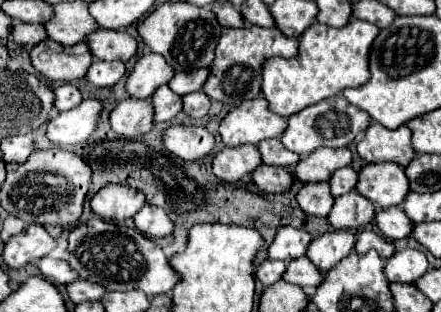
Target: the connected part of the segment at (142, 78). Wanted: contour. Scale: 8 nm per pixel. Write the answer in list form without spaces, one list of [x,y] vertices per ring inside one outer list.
[[[145,53],[137,59],[133,71],[127,75],[125,89],[131,97],[147,99],[159,85],[167,83],[171,77],[173,77],[173,67],[169,67],[165,59],[161,59],[161,55]]]

